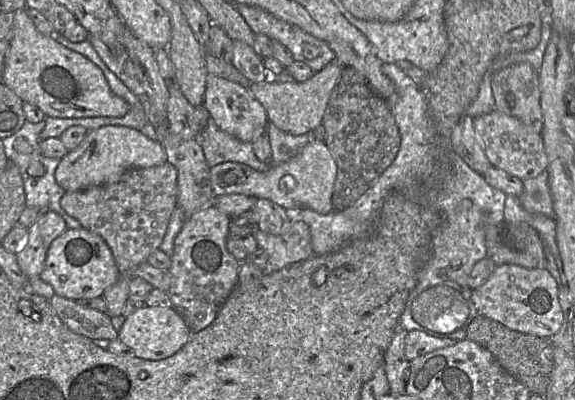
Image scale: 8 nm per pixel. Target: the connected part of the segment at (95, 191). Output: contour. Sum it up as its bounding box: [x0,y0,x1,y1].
[61,162,177,318]

